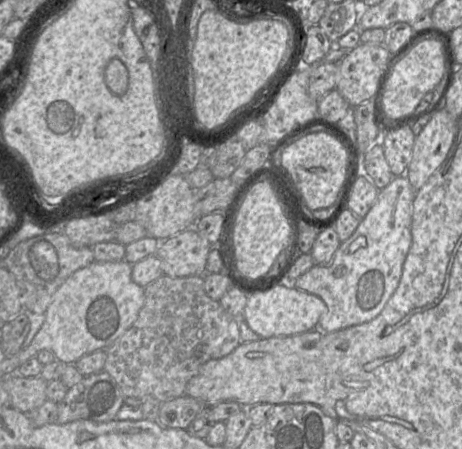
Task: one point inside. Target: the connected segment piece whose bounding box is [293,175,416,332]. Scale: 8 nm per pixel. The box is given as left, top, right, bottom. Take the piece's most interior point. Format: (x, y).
(365, 271)

